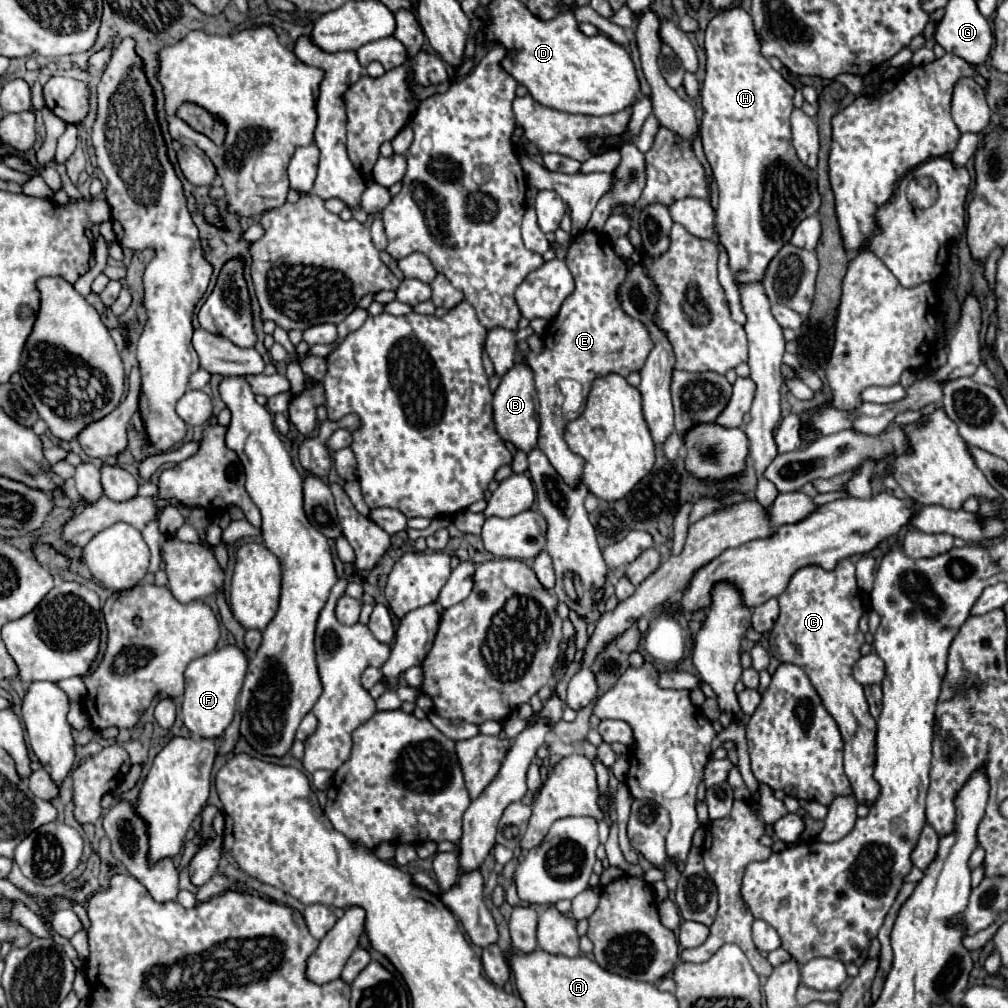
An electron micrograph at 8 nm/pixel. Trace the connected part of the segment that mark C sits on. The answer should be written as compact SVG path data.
M841 560L837 564L837 568L831 570L831 572L827 572L819 566L805 566L805 568L797 570L793 574L787 590L779 596L779 606L781 606L781 614L779 614L773 630L771 630L769 648L779 662L797 664L799 668L805 670L813 688L821 696L823 706L835 718L839 732L843 736L843 742L845 742L845 774L851 782L851 788L853 788L857 802L873 804L873 800L879 794L879 784L873 778L877 724L875 724L875 718L869 714L869 706L867 706L867 700L863 696L863 686L851 674L851 666L861 658L859 650L865 642L865 636L859 630L859 620L863 616L863 602L861 602L861 592L859 592L857 580L855 580L853 562Z

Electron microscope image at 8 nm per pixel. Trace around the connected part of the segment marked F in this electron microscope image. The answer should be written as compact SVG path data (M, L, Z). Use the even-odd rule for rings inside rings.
M227 644L193 660L185 670L185 694L181 704L181 718L193 736L219 738L233 722L237 698L247 672L247 656L235 644Z

